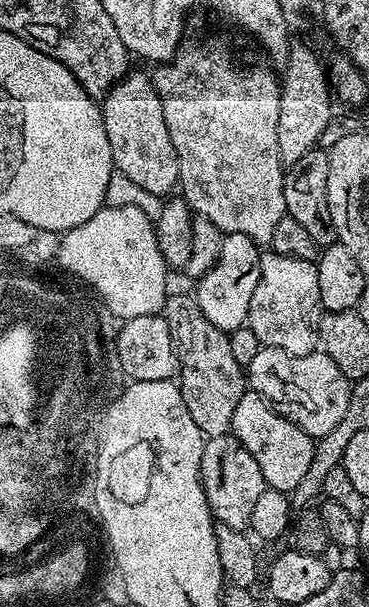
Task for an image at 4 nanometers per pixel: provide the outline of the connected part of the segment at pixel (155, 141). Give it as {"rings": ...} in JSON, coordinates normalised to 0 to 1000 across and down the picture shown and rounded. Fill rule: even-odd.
{"rings":[[[344,117],[341,124],[298,143],[298,150],[274,160],[271,176],[282,194],[282,214],[293,214],[293,241],[304,241],[304,260],[317,282],[336,287],[336,293],[358,293],[369,306],[401,313],[442,326],[463,321],[461,315],[482,310],[482,269],[477,247],[466,241],[466,227],[455,227],[455,208],[444,201],[444,175],[434,175],[434,161],[417,147],[415,130],[385,119]]]}

